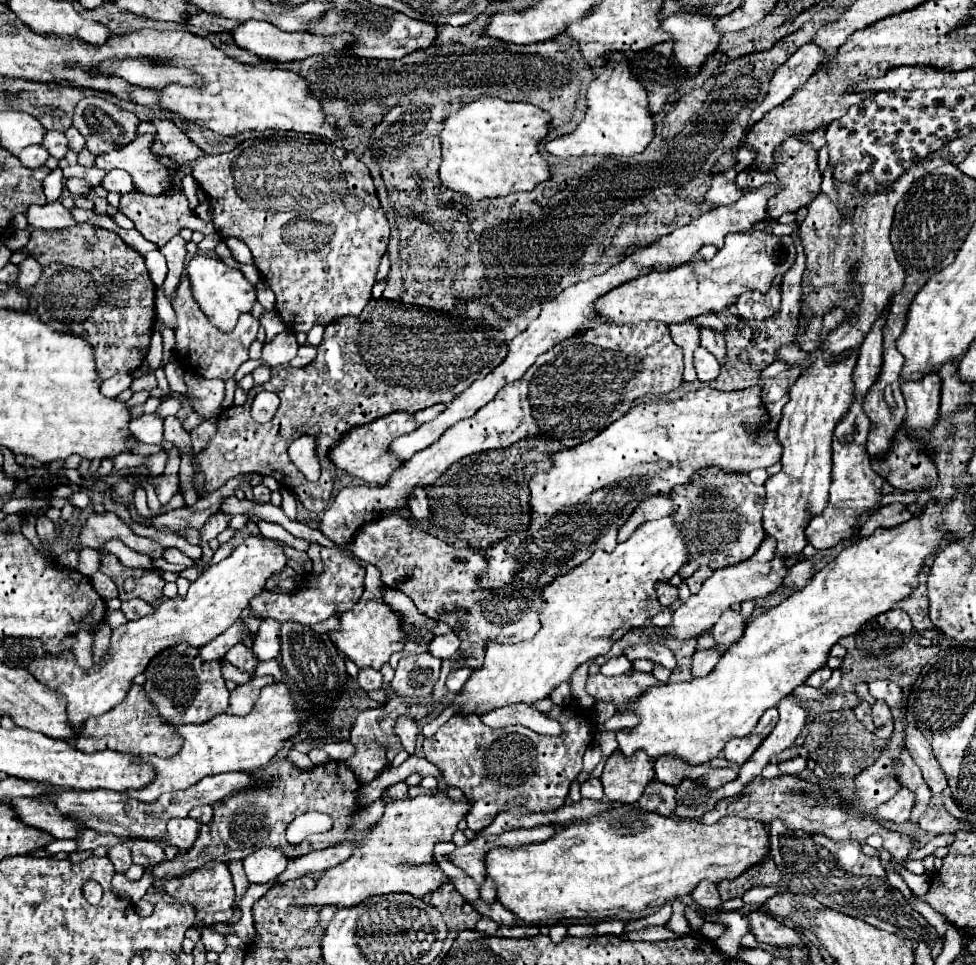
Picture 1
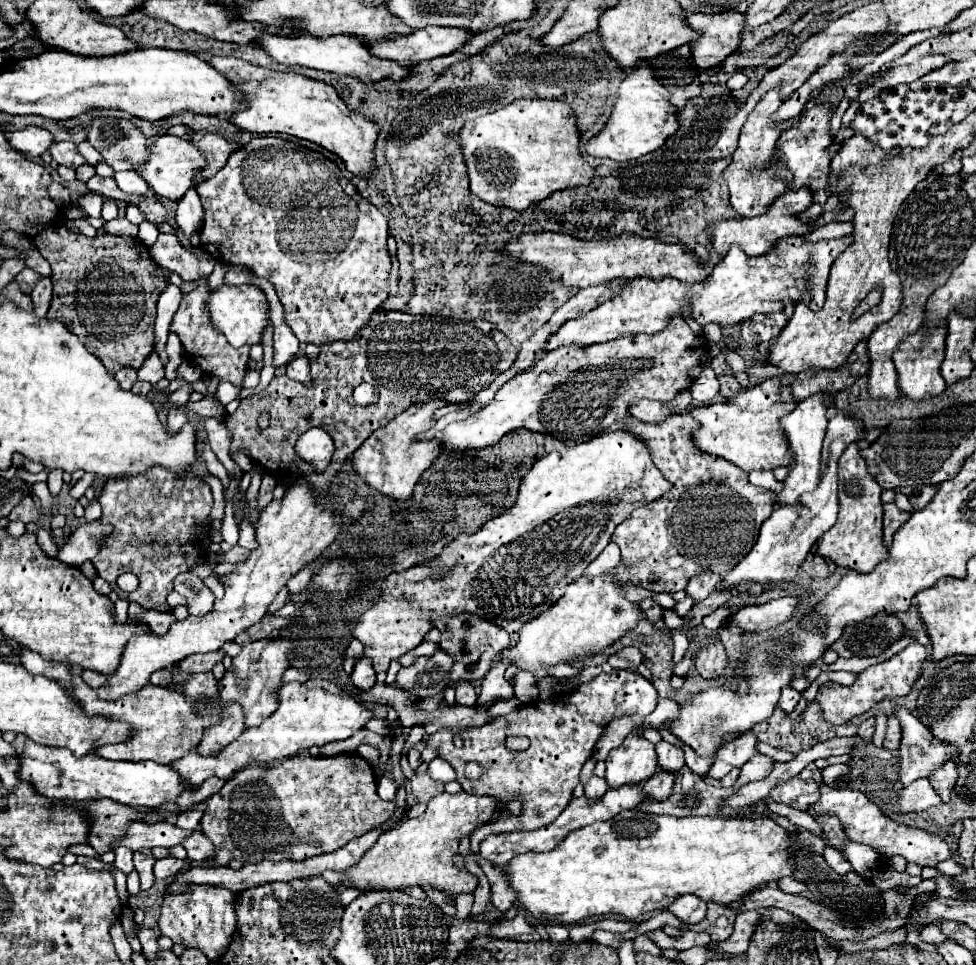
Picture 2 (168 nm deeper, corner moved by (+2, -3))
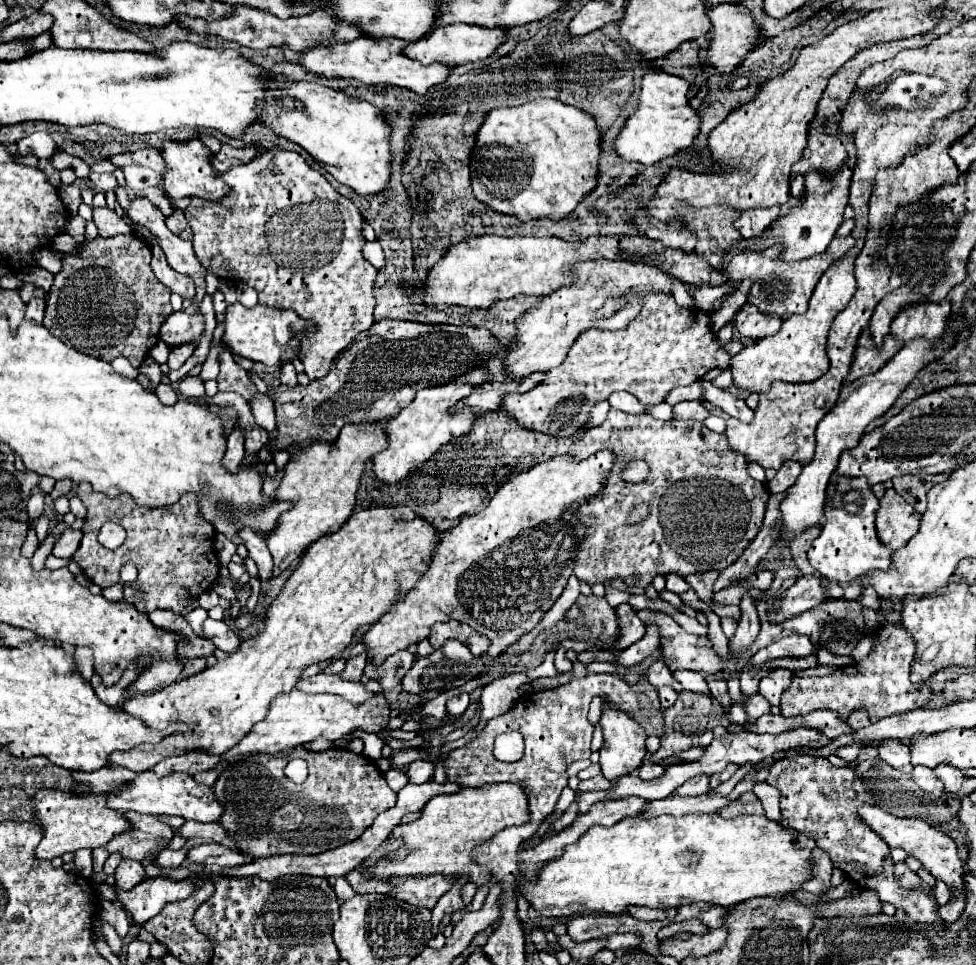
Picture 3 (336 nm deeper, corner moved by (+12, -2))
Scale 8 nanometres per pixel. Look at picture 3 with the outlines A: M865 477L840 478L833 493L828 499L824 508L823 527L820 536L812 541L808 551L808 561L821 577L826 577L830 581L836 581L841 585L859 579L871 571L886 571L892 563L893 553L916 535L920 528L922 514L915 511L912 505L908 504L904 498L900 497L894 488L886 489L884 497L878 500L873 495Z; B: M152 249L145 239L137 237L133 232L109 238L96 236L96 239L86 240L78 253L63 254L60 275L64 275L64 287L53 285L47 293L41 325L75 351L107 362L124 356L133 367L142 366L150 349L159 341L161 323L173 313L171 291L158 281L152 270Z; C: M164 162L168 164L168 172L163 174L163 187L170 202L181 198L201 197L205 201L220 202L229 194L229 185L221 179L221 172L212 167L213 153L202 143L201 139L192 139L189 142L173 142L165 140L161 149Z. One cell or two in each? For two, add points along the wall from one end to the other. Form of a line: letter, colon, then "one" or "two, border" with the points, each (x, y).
A: two, border (879, 500), (874, 520), (876, 534), (884, 545), (895, 551)
B: one
C: one

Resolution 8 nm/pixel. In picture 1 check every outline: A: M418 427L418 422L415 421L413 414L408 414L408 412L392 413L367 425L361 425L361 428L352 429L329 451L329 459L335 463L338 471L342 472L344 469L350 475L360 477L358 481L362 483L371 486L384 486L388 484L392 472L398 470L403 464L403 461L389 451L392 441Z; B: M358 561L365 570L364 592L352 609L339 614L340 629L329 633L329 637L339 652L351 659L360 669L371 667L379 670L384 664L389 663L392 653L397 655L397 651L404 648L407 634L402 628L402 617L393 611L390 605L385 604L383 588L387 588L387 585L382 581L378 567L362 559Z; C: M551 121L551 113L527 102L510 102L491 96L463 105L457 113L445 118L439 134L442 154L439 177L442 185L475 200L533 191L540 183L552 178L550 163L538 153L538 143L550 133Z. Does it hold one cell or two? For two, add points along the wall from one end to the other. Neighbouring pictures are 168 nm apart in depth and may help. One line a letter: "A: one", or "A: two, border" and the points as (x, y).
A: one
B: one
C: one

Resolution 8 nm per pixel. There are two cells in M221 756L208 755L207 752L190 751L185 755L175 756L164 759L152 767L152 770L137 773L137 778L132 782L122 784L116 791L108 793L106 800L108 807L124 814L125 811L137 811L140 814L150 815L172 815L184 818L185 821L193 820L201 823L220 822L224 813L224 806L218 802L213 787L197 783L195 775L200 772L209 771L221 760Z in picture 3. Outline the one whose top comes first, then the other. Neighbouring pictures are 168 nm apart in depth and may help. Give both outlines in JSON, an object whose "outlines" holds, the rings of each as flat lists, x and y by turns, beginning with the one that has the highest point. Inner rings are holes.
{"outlines":[[[190,751,185,755,164,759,152,767,152,772,159,777,171,775,173,772,195,776,213,769,221,759,221,756,208,755,207,752]],[[152,770,137,773,135,780,122,784,116,791,109,792,106,802,108,807,122,814,124,814,125,811,137,811,137,813,140,814,156,816,165,814,184,818,185,821,193,820,200,821,201,823,220,822,220,818,225,811,224,806,221,806,218,802,213,787,197,783,195,776,173,772,171,775,159,777,155,775,155,772,152,772]]]}

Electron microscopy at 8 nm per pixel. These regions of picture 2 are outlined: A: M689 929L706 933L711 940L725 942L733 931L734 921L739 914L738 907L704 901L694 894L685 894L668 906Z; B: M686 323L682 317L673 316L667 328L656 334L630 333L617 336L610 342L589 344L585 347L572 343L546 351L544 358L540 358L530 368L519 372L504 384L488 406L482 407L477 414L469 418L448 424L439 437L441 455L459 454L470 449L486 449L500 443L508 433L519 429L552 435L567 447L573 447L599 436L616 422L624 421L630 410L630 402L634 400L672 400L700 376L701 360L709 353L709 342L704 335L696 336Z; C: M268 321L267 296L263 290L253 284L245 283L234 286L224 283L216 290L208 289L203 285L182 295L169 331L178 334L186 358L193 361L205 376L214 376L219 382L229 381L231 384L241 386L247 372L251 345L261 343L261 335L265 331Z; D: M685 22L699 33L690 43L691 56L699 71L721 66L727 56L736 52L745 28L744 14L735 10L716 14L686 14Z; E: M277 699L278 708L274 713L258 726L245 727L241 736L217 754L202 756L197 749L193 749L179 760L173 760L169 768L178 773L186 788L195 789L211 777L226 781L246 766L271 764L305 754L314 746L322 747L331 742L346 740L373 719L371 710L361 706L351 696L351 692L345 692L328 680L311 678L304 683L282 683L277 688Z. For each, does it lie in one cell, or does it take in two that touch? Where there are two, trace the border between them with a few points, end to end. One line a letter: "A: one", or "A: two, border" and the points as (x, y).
A: two, border (708, 901), (705, 916), (700, 921), (688, 926)
B: one
C: two, border (209, 289), (204, 303), (211, 325), (233, 347), (244, 343), (250, 345)
D: one
E: one

